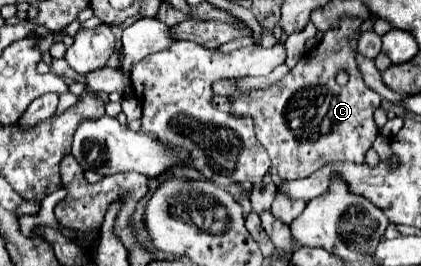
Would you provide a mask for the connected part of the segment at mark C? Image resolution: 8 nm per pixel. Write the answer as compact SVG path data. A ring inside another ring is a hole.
M344 17L342 21L340 21L340 25L338 27L334 27L334 29L330 29L330 31L326 31L324 33L324 39L320 41L320 45L312 51L312 53L306 53L302 59L300 59L300 63L288 73L288 75L284 75L276 85L272 85L270 89L258 89L258 91L248 91L248 93L236 93L236 95L232 95L230 99L232 99L232 115L238 115L238 117L252 117L252 121L254 121L254 131L256 131L256 137L258 137L258 141L266 147L266 151L268 151L268 155L270 155L270 161L272 161L272 167L276 169L276 173L280 175L280 179L302 179L302 177L308 177L310 173L314 173L316 169L320 169L320 165L326 165L326 163L332 163L332 161L352 161L352 163L364 163L364 155L366 155L366 151L372 147L372 141L374 141L374 137L378 135L378 129L376 129L376 125L374 125L374 111L380 107L380 95L378 93L374 93L372 89L368 89L366 87L366 83L362 81L362 75L360 75L360 71L356 69L356 61L354 61L354 53L356 53L356 39L358 39L358 27L360 27L360 19L348 19L348 17ZM340 69L346 69L348 73L350 73L350 79L348 79L348 83L342 87L342 85L338 85L336 83L336 73L340 71Z

